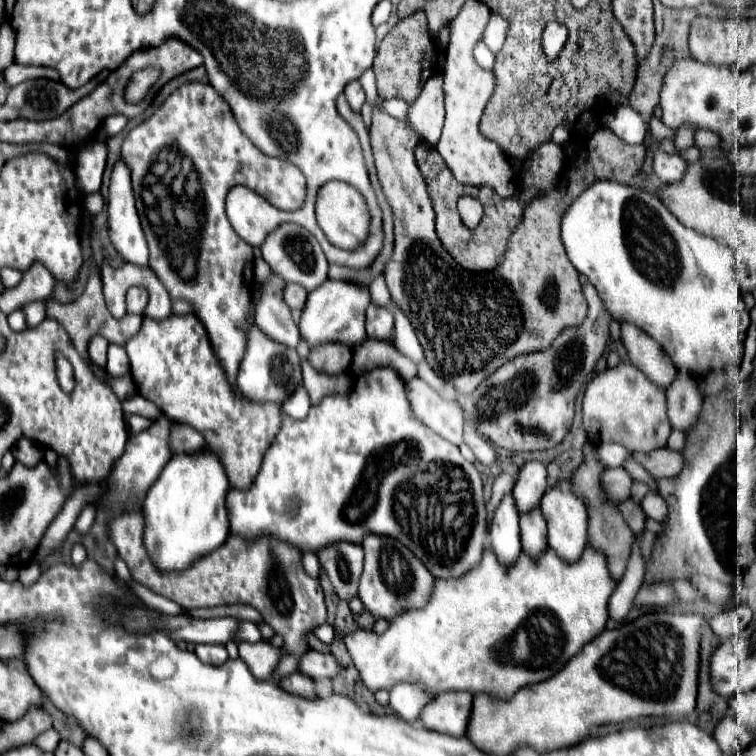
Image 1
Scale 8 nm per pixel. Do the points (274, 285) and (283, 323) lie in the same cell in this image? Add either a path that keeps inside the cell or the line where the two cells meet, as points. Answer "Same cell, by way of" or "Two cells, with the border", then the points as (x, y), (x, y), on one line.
Same cell, by way of (274, 304)

